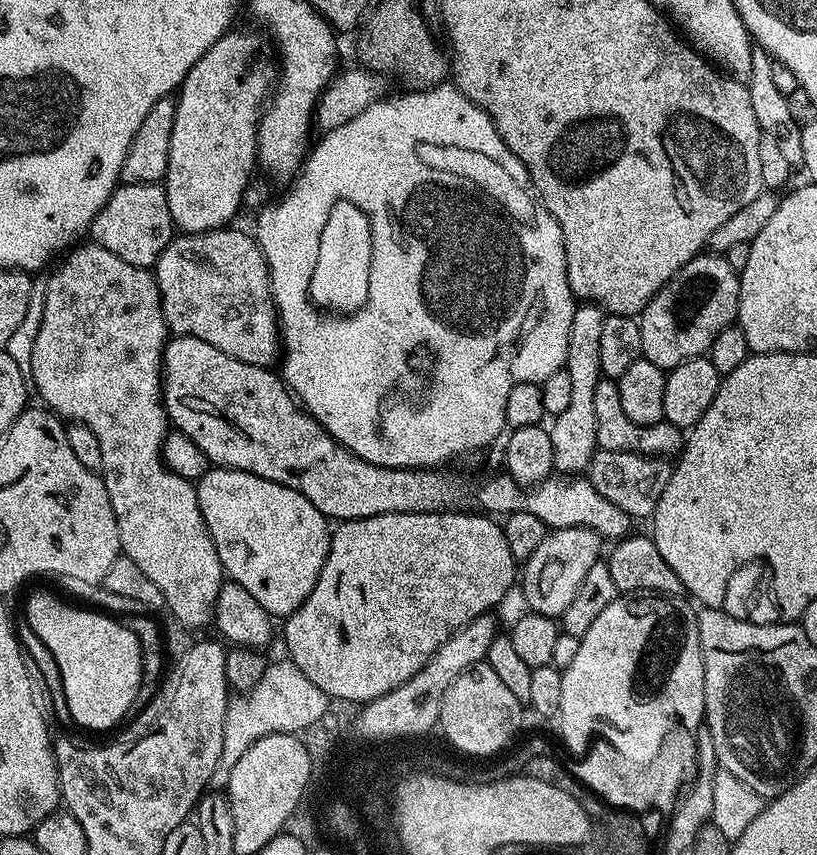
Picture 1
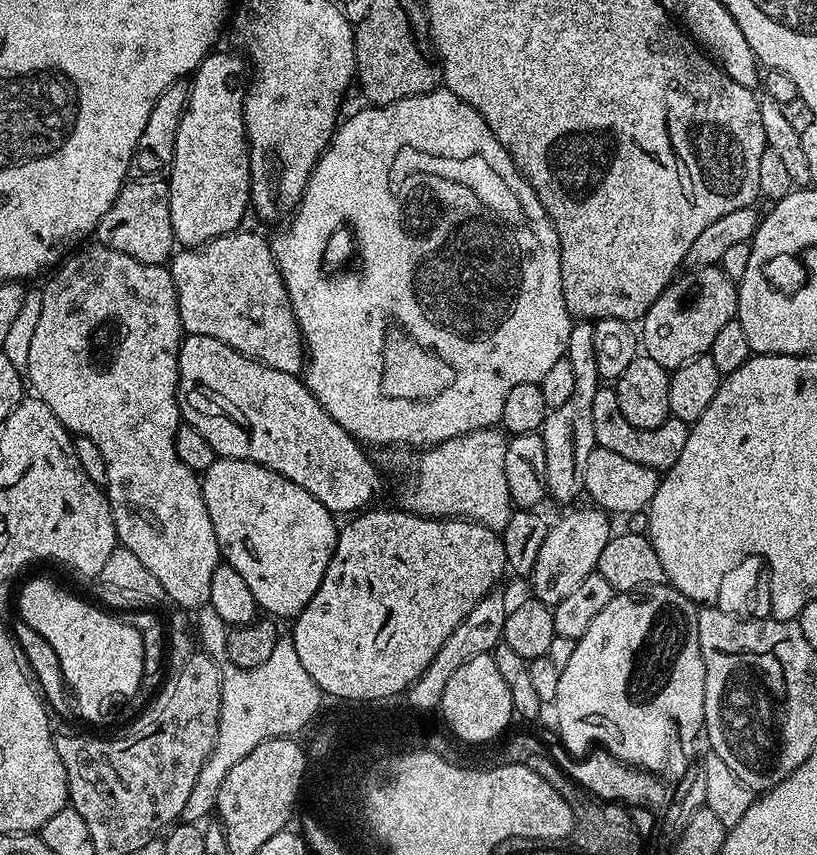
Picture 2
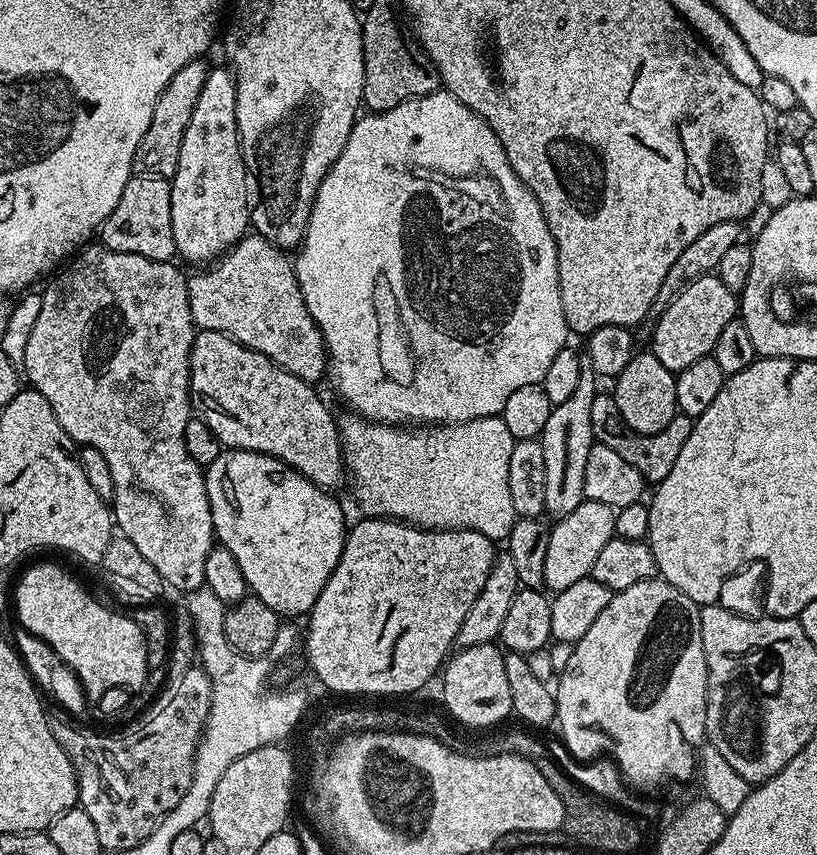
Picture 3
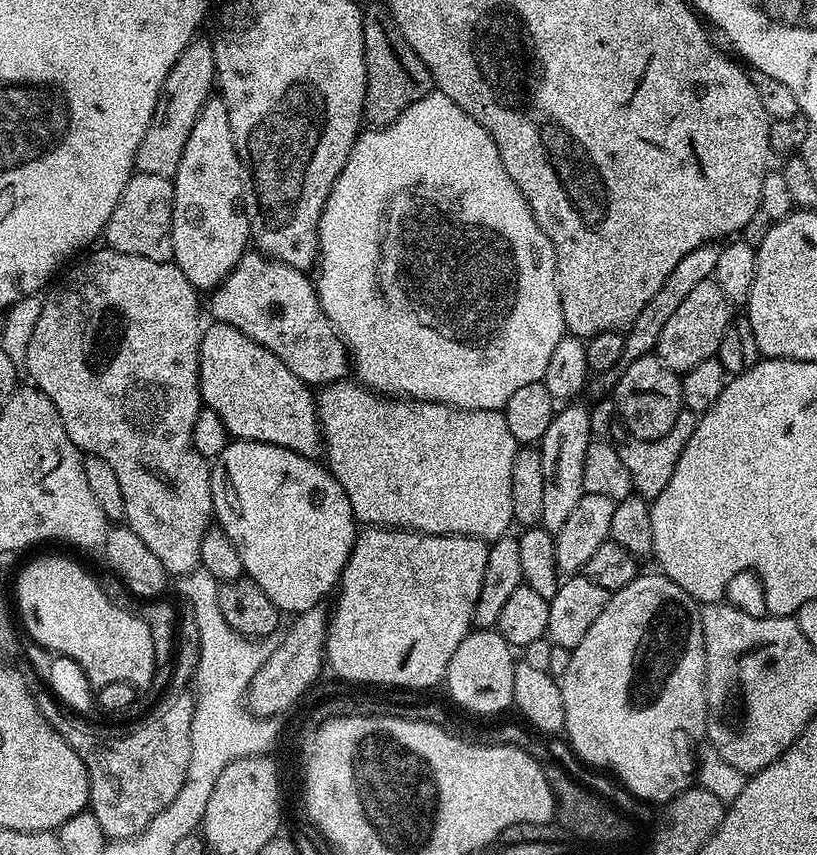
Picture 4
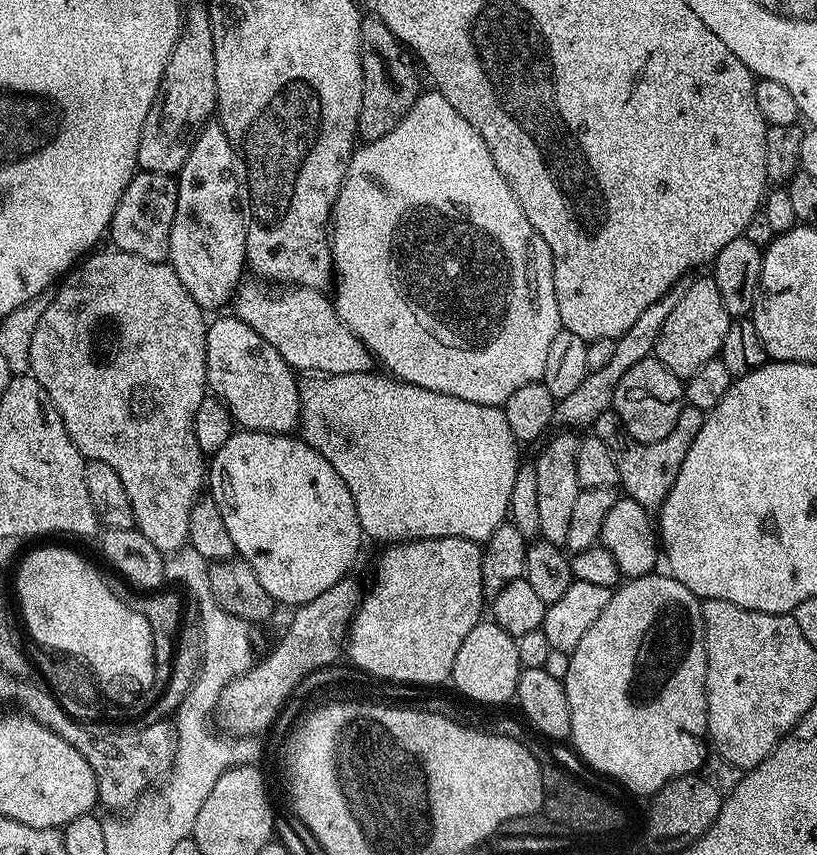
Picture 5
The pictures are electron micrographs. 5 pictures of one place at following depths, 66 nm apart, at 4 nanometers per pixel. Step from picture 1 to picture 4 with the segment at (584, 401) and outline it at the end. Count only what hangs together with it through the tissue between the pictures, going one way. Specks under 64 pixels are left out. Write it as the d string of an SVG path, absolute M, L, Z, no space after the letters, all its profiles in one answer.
M568 402L557 411L546 434L538 442L542 478L546 478L540 524L547 532L555 534L562 530L574 506L578 506L578 498L585 494L582 486L582 461L586 458L586 446L590 446L593 439L591 411L587 407L583 408L580 402Z

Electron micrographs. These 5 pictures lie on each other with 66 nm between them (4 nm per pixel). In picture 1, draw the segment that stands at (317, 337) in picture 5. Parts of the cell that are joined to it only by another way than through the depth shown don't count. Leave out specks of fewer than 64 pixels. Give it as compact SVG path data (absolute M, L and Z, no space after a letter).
M236 226L216 228L212 232L180 234L162 250L154 265L156 285L160 291L164 320L172 336L193 336L218 346L222 354L250 362L250 366L267 368L277 363L282 352L282 337L278 311L268 280L268 263L255 235L239 232Z

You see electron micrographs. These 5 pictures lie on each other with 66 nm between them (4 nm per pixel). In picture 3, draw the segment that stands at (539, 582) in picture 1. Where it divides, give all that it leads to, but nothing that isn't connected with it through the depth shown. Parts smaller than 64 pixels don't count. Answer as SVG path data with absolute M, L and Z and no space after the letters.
M584 499L571 514L559 517L551 525L544 575L544 588L549 593L555 594L566 590L574 582L592 575L598 553L606 547L606 542L610 542L613 536L617 535L617 513L617 509L606 506L606 502Z

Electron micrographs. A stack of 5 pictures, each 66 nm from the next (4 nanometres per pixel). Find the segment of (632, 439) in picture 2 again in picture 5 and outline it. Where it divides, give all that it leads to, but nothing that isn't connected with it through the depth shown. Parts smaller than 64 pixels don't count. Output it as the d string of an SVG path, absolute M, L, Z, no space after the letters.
M685 407L678 414L678 422L666 438L662 438L653 444L639 444L636 440L629 440L628 433L620 419L616 417L615 411L609 410L598 414L594 425L594 435L610 450L614 462L618 466L620 475L619 487L626 496L638 502L647 510L659 509L668 496L668 491L674 486L678 478L678 470L686 458L686 450L689 444L694 442L698 430L702 430L705 413L697 408Z

